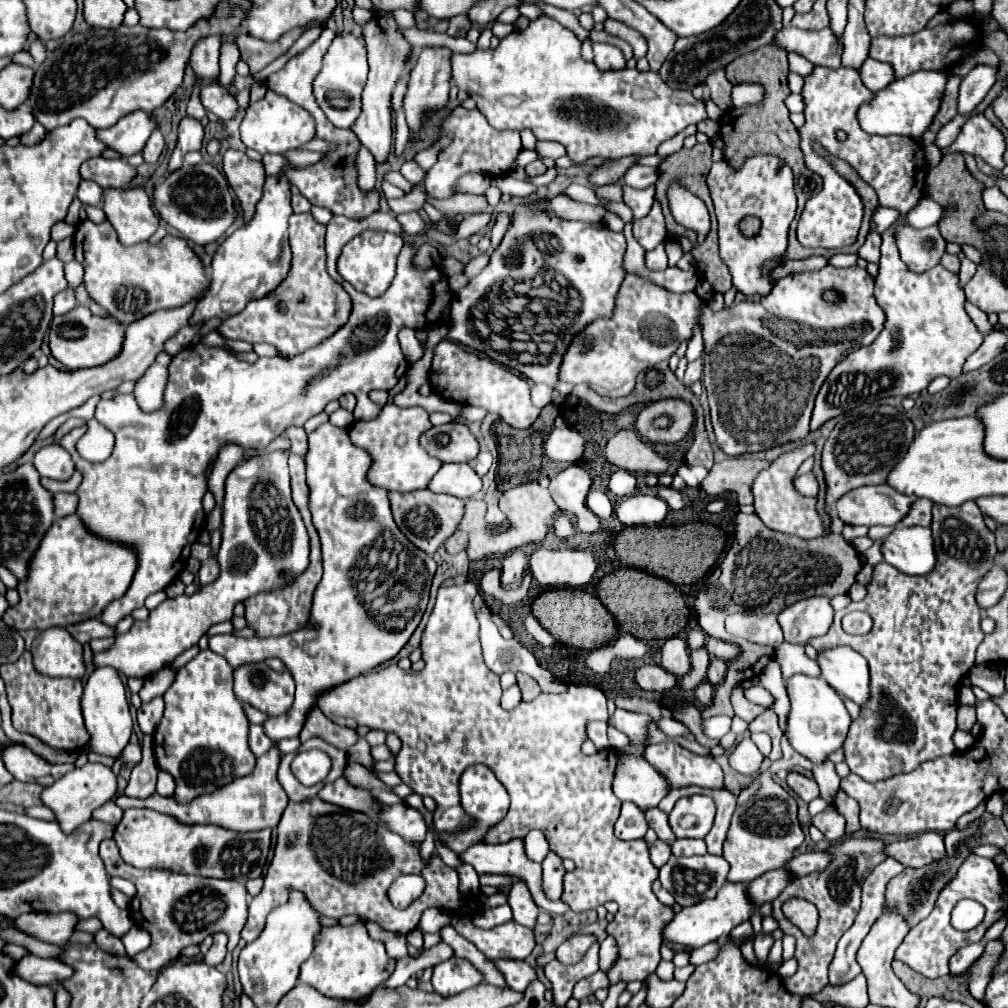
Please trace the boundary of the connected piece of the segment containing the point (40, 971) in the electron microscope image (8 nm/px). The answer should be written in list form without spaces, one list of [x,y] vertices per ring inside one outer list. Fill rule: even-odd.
[[[24,955],[20,961],[14,961],[10,975],[16,975],[32,985],[54,985],[72,975],[72,967],[60,963],[58,959],[42,959],[34,955]]]

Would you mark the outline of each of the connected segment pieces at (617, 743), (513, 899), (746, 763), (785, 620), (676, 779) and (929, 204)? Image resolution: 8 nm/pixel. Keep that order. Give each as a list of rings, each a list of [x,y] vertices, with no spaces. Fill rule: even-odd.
[[[608,727],[607,735],[612,748],[619,748],[629,744],[628,736],[614,727]]]
[[[518,882],[512,886],[510,893],[508,893],[508,905],[514,911],[514,921],[530,927],[532,931],[536,929],[538,907],[534,905],[525,882]]]
[[[744,737],[730,755],[730,765],[744,775],[756,775],[763,760],[764,756],[750,737]]]
[[[812,597],[788,605],[778,615],[778,623],[784,631],[784,639],[790,643],[806,645],[810,637],[824,635],[832,625],[834,609],[828,597]]]
[[[658,743],[646,747],[646,759],[660,769],[672,783],[672,787],[682,785],[700,785],[722,787],[722,769],[712,757],[696,755],[676,743]],[[704,761],[710,761],[710,769]]]
[[[922,197],[918,201],[918,205],[904,217],[906,225],[914,227],[914,229],[924,229],[924,227],[930,227],[930,225],[936,225],[942,217],[942,207],[932,201],[930,197]]]

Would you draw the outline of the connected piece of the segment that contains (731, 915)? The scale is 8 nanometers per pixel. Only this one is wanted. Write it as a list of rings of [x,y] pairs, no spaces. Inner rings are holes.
[[[726,883],[714,899],[700,901],[696,905],[684,907],[680,913],[674,913],[672,921],[668,921],[668,925],[662,929],[662,941],[670,941],[678,947],[692,951],[696,947],[702,947],[710,941],[720,939],[722,935],[728,935],[732,931],[732,927],[750,919],[752,913],[754,913],[754,905],[746,897],[746,885],[744,883]]]

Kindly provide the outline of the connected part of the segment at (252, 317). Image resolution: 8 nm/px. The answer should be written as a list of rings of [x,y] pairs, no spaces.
[[[294,213],[290,215],[288,223],[292,265],[286,279],[276,287],[276,291],[264,295],[262,299],[250,301],[244,311],[224,319],[224,323],[218,327],[220,335],[228,339],[242,339],[248,343],[270,343],[278,349],[282,359],[292,359],[304,353],[306,349],[320,345],[324,339],[332,337],[348,321],[352,309],[350,295],[326,271],[326,227],[316,223],[312,213]]]

